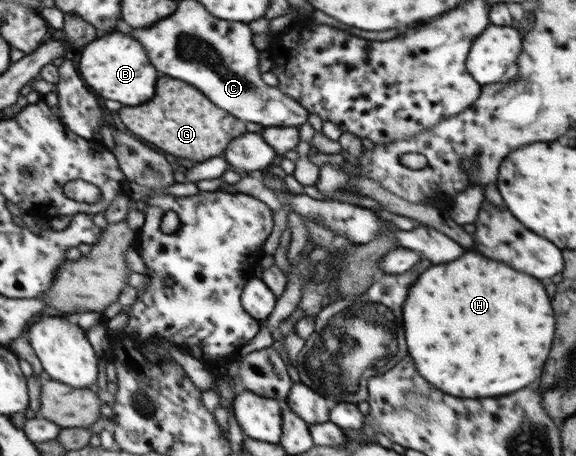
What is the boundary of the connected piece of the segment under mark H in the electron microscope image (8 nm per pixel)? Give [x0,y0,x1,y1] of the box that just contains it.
[402,251,556,399]

